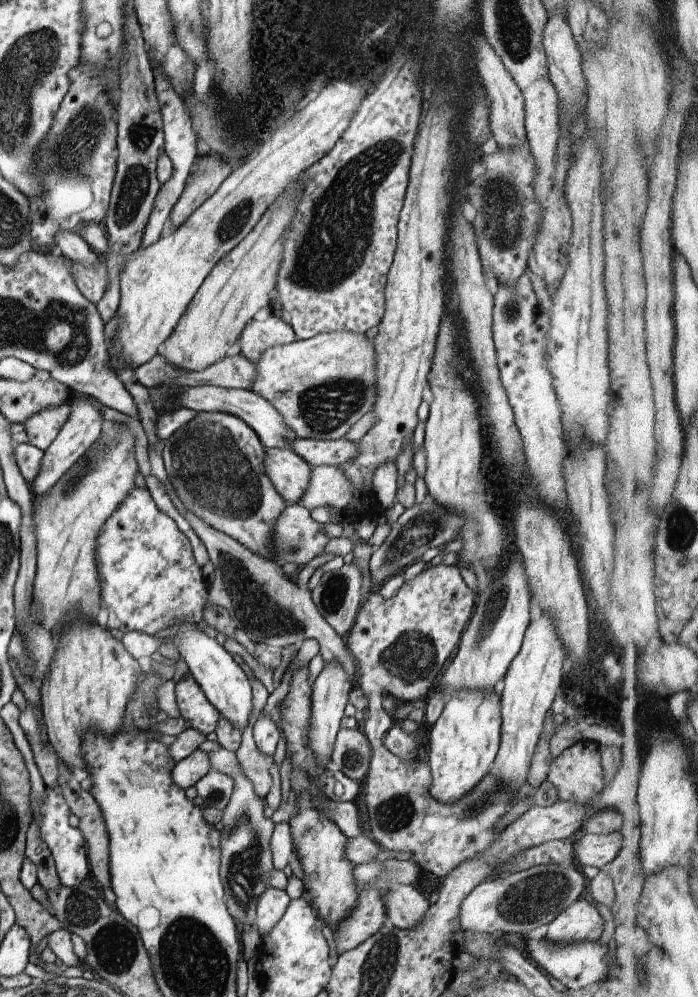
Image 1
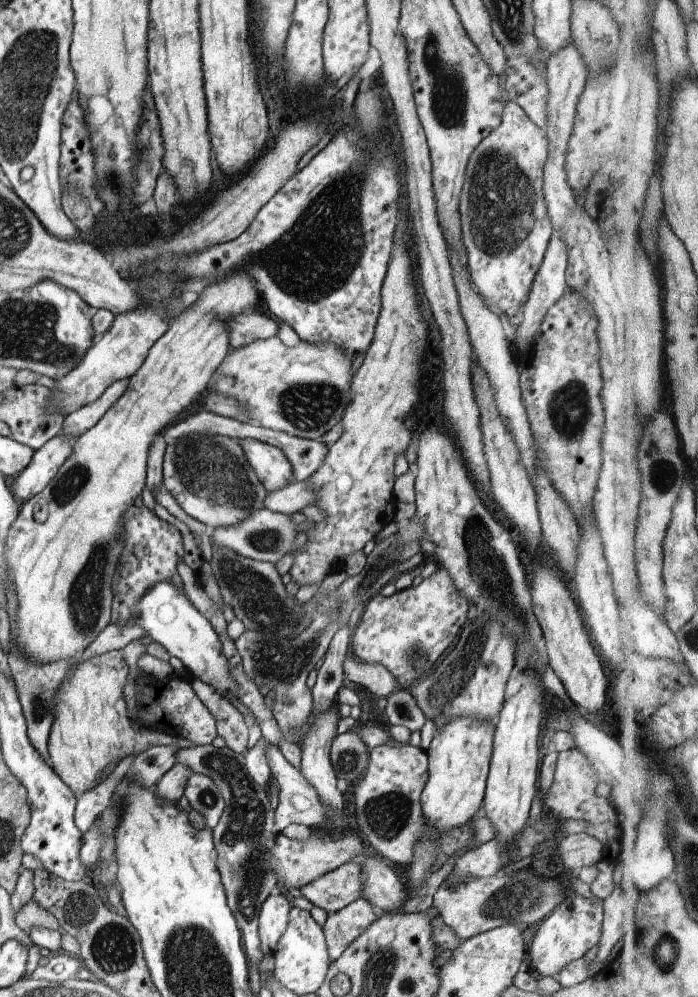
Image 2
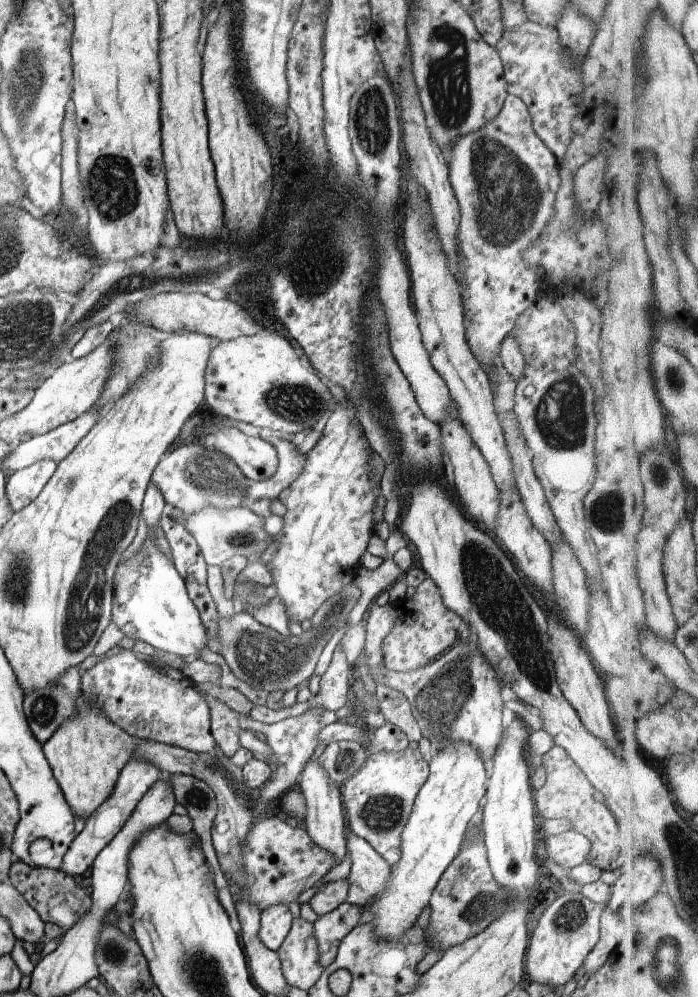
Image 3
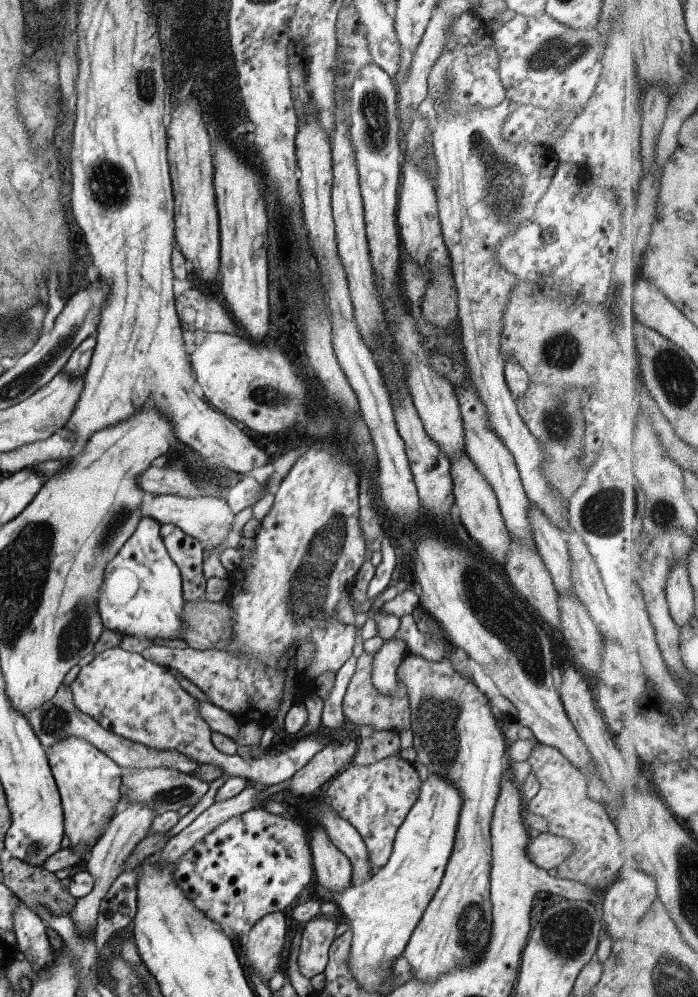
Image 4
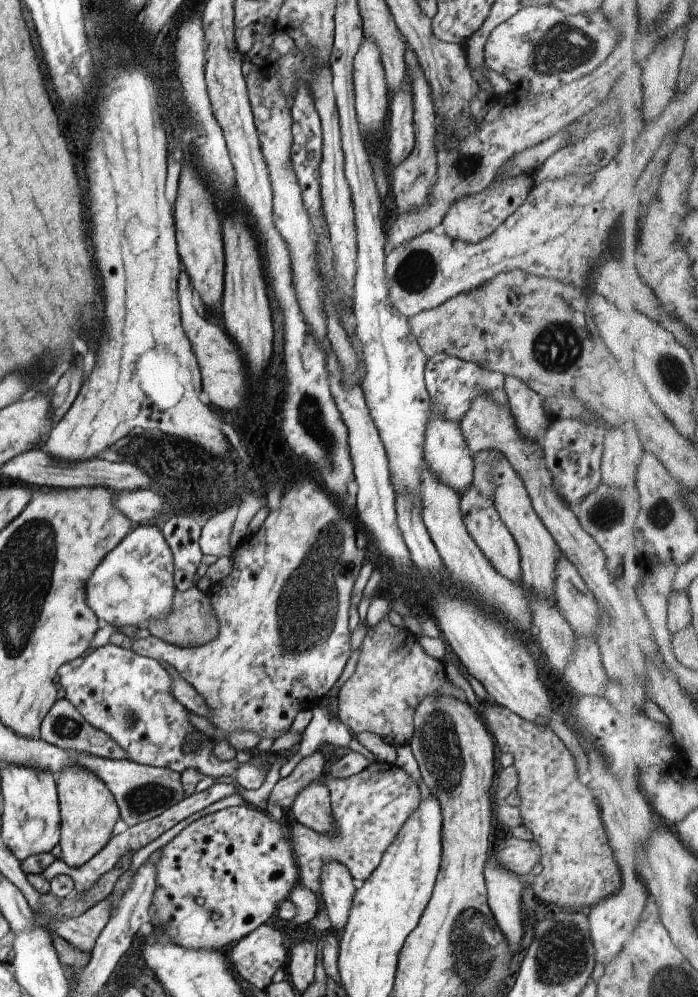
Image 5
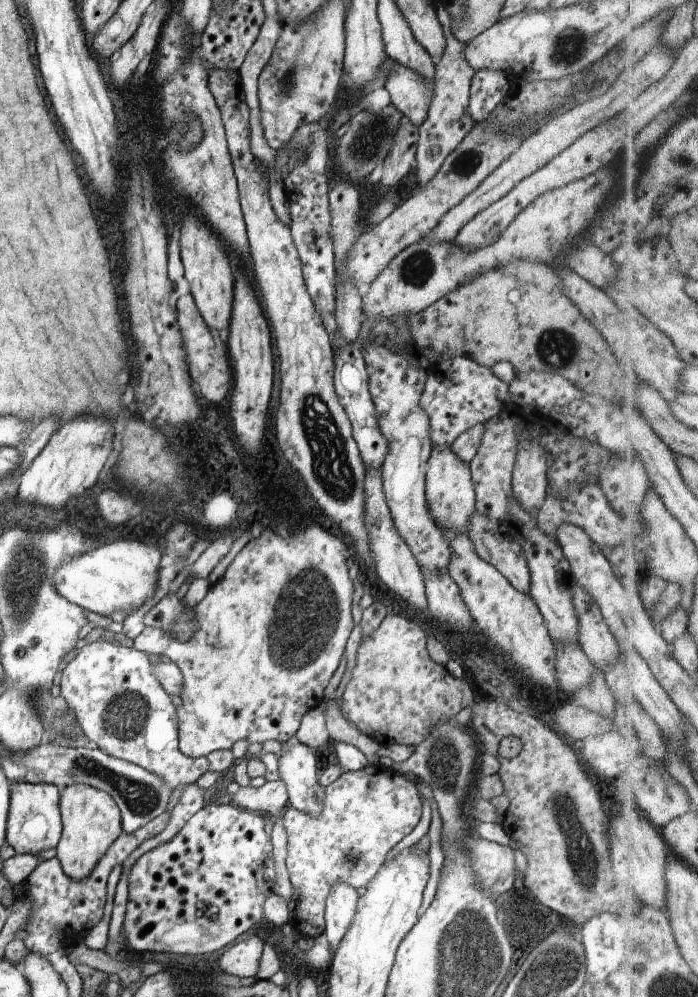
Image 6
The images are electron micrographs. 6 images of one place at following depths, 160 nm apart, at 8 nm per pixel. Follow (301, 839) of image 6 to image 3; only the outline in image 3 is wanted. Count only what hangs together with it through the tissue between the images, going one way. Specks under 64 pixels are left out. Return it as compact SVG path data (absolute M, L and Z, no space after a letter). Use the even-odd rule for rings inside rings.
M406 746L400 752L382 751L378 754L370 754L362 768L339 786L342 802L346 814L348 814L349 832L369 842L372 848L379 852L392 866L395 866L401 859L401 834L412 812L415 798L428 776L429 764L424 761L422 754L418 749L412 750Z

